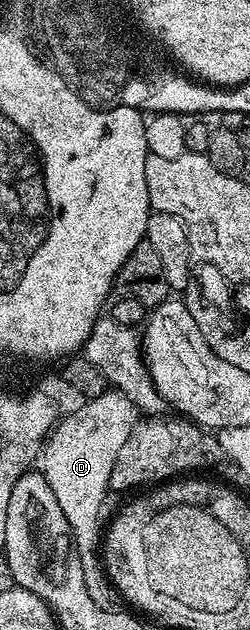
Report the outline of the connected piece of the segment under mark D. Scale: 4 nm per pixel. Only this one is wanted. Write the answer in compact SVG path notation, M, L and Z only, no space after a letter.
M106 389L99 397L86 398L73 410L77 409L70 415L68 412L49 432L49 438L39 452L39 470L45 483L51 485L51 493L55 493L59 509L63 509L63 517L67 517L69 533L74 537L77 556L83 565L83 581L87 585L87 593L91 593L91 601L95 601L95 605L104 611L120 611L122 600L99 554L103 543L101 510L105 507L105 495L110 494L109 482L115 457L119 457L123 441L131 437L131 429L135 429L139 412L118 389Z

